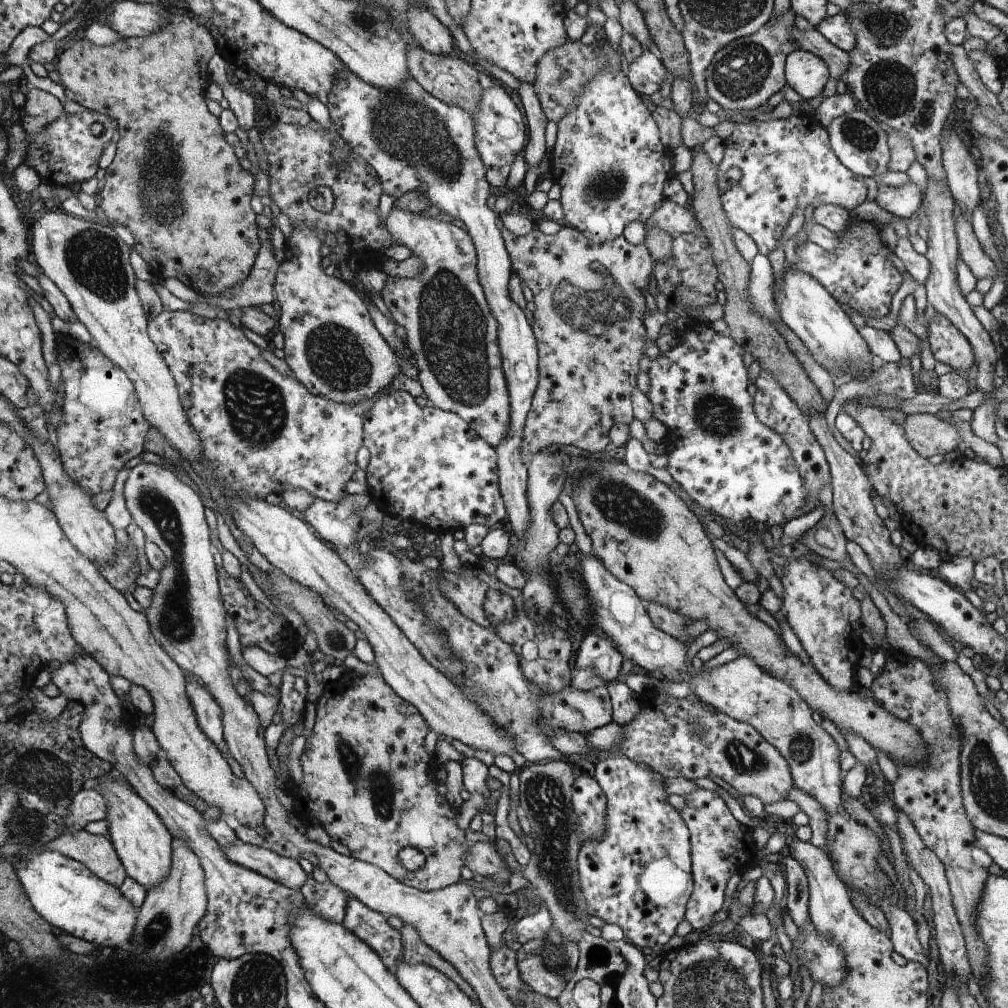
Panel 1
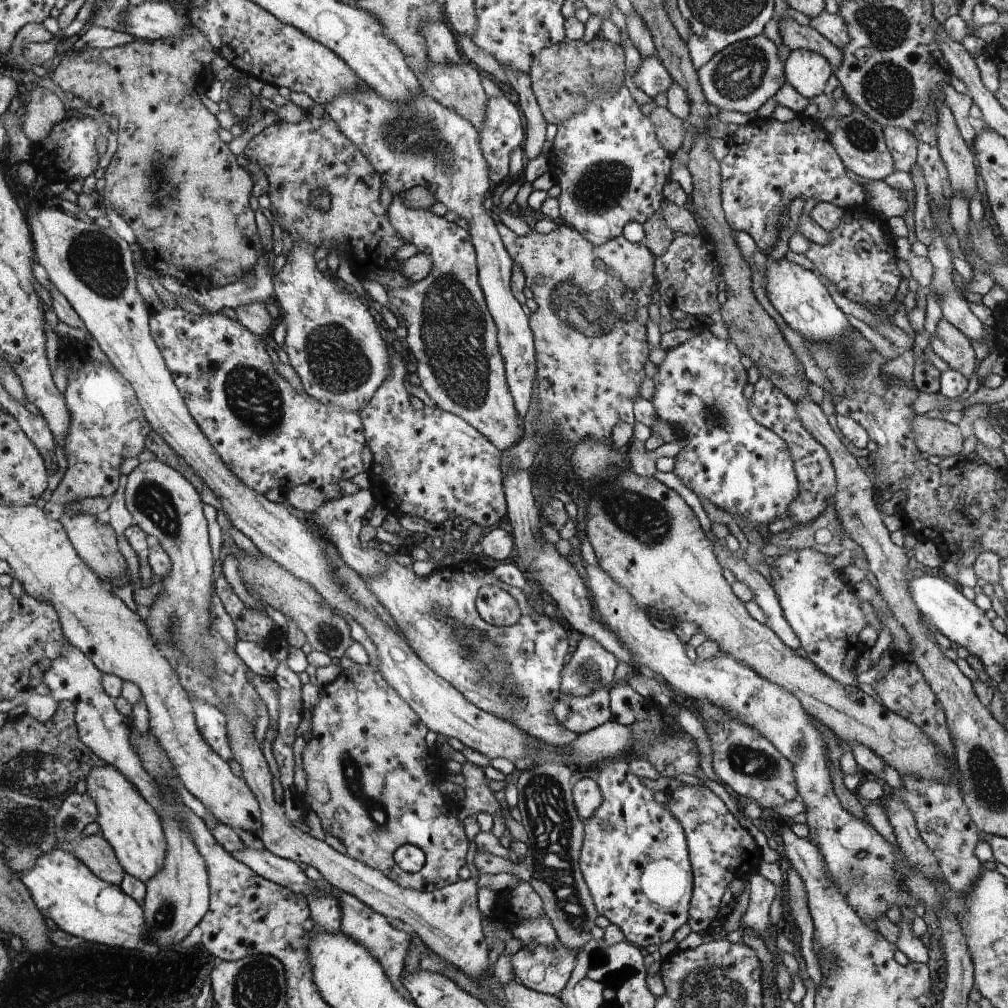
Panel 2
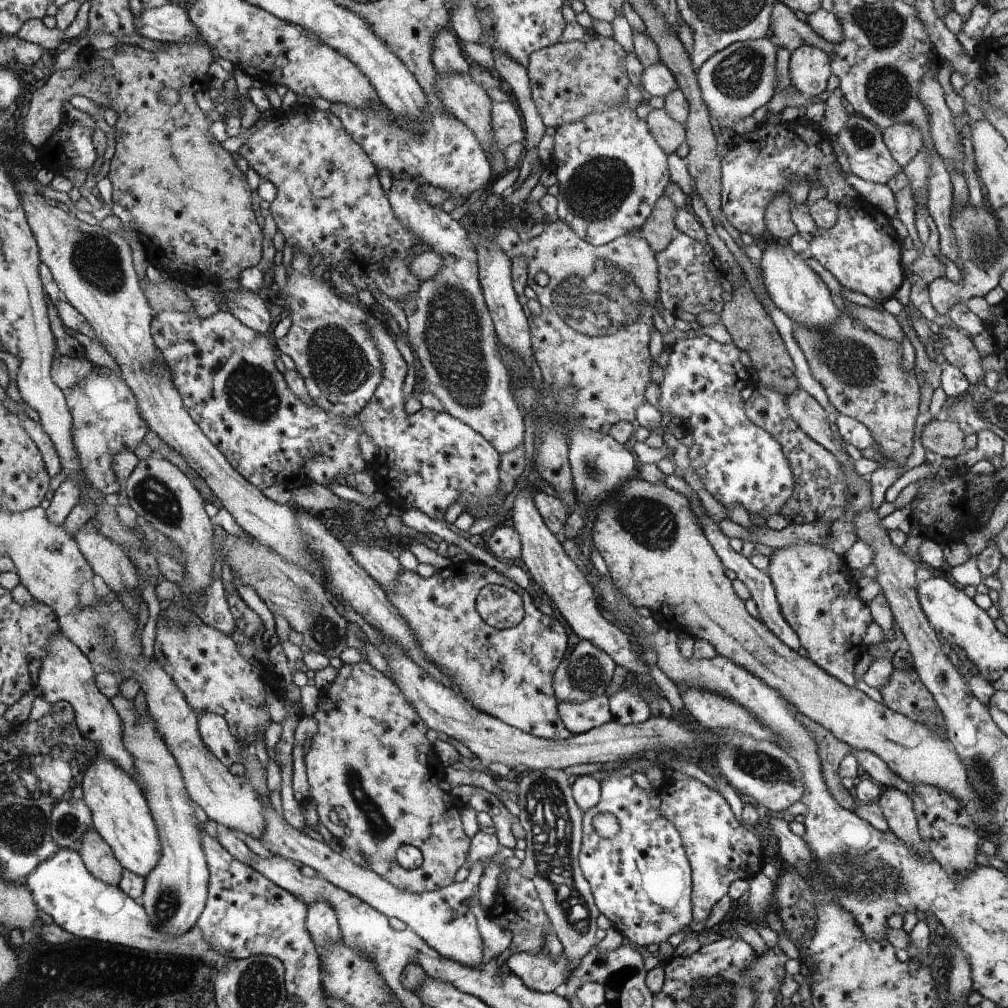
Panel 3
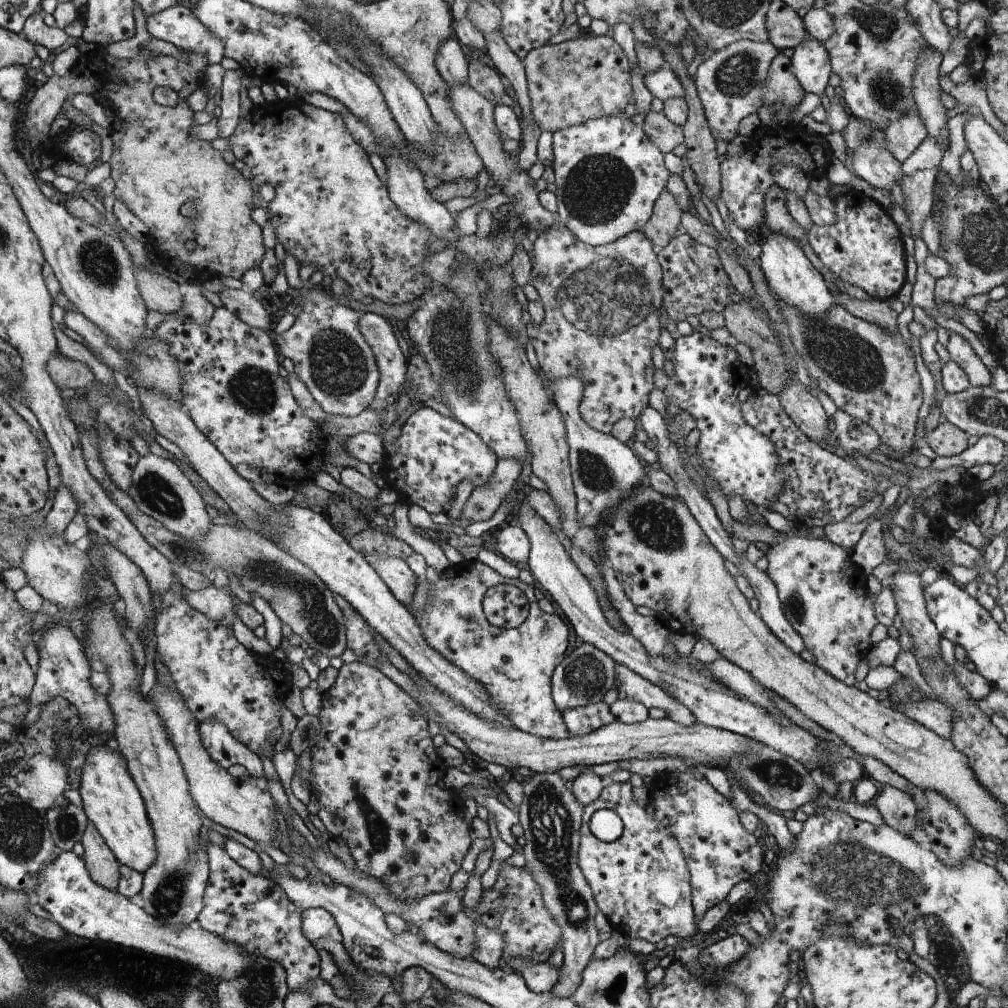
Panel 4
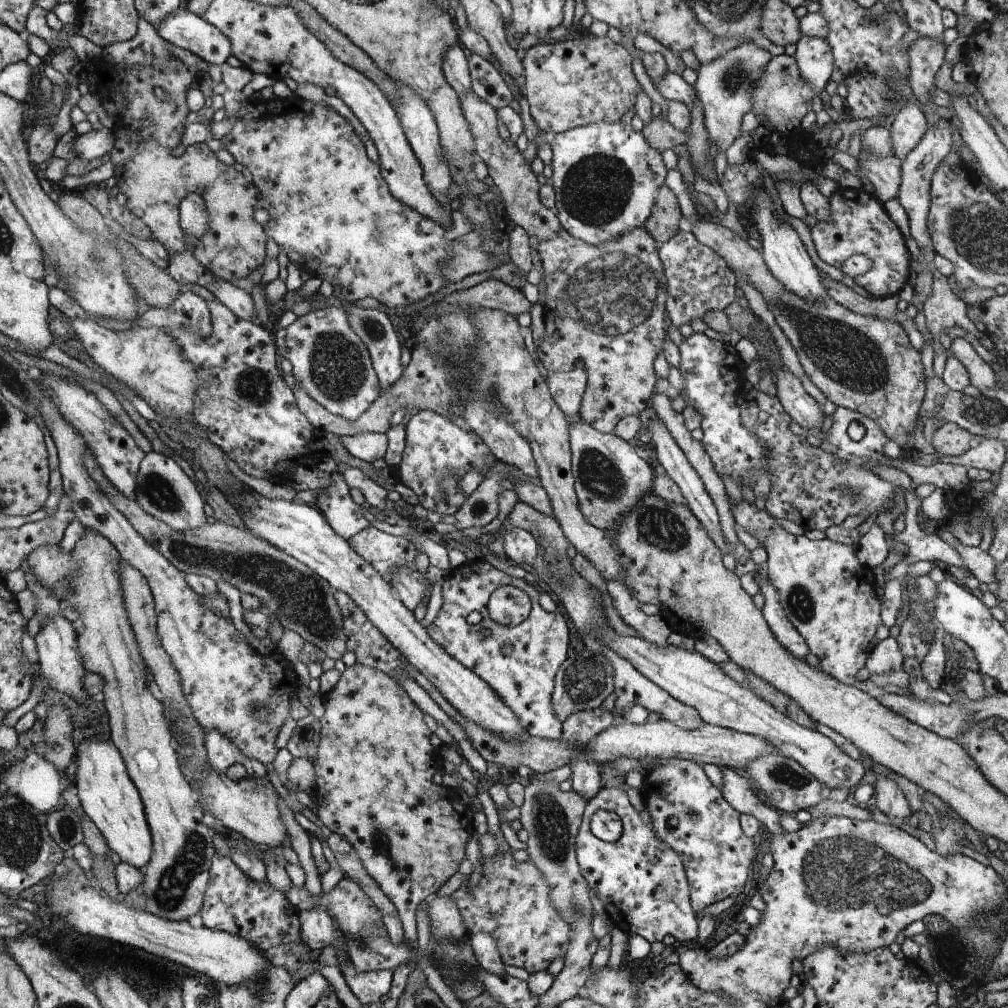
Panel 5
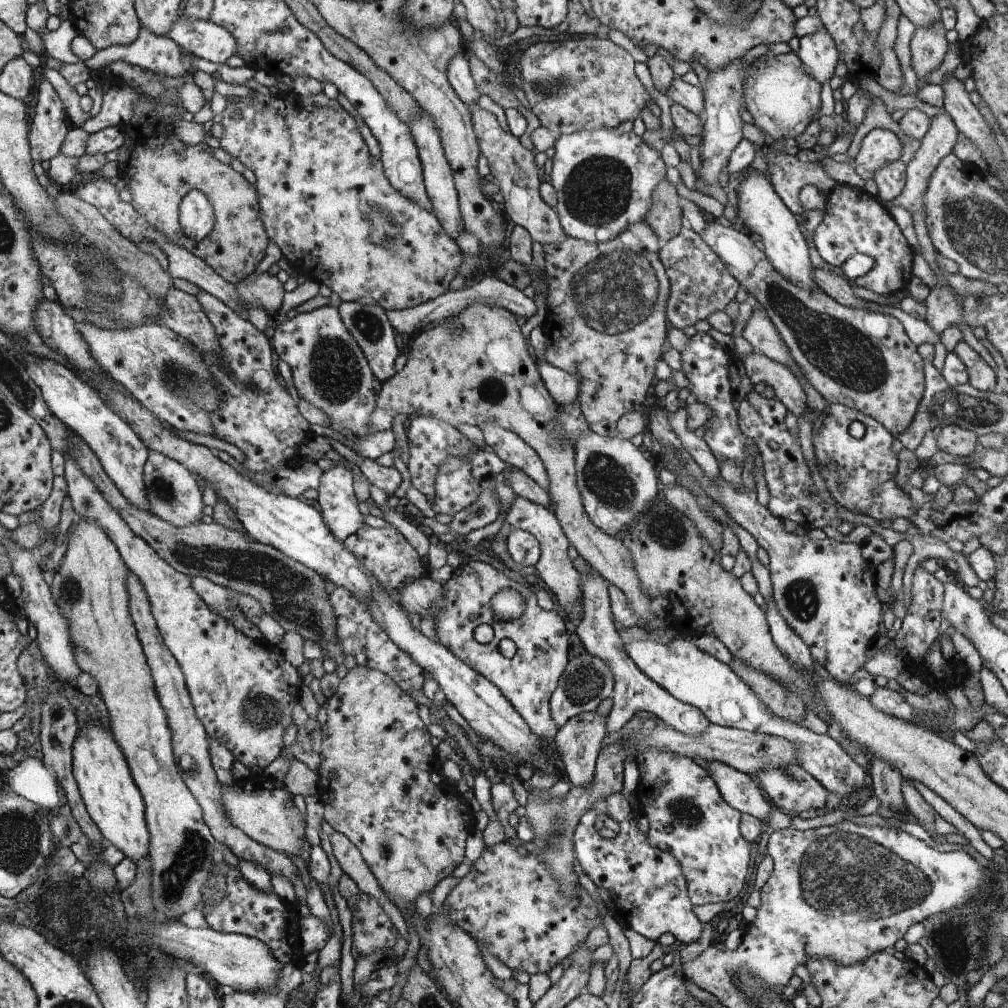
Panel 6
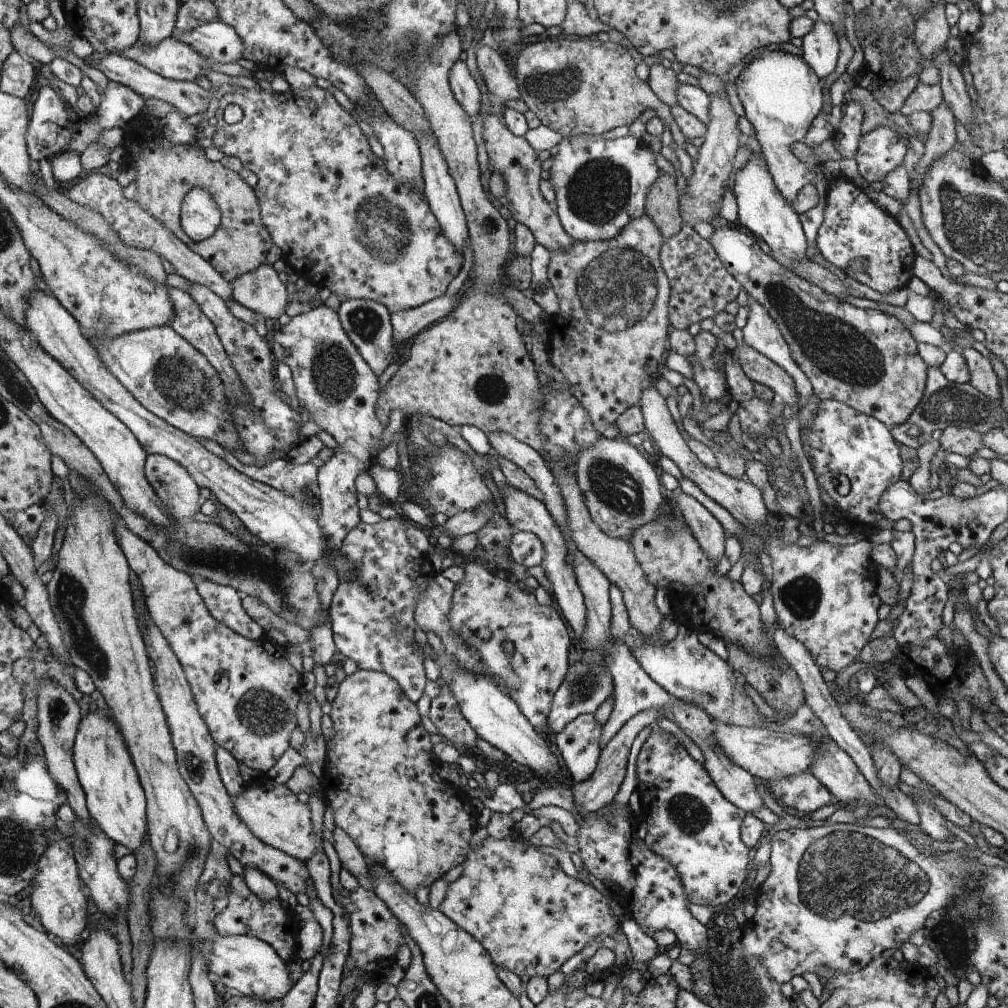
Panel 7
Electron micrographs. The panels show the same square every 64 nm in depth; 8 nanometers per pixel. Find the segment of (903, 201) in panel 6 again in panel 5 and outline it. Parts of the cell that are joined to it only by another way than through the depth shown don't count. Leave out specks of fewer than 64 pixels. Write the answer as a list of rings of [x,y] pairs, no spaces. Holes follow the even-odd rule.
[[[940,118],[933,125],[930,125],[922,140],[907,154],[906,160],[901,164],[901,185],[899,186],[897,199],[908,215],[912,238],[916,240],[921,250],[921,256],[928,266],[931,267],[933,258],[936,256],[933,240],[927,227],[929,225],[931,182],[934,171],[952,150],[952,130],[950,129],[950,124],[950,120]]]

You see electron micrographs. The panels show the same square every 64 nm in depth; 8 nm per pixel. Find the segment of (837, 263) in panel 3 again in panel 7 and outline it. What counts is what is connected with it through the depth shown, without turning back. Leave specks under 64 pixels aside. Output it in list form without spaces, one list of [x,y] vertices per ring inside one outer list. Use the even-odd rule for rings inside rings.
[[[834,176],[828,182],[823,222],[816,236],[820,254],[828,262],[844,269],[847,275],[880,294],[907,286],[914,276],[916,254],[896,217],[876,206],[864,190],[850,179]],[[858,259],[868,260],[867,268],[863,272],[852,272],[849,266]]]

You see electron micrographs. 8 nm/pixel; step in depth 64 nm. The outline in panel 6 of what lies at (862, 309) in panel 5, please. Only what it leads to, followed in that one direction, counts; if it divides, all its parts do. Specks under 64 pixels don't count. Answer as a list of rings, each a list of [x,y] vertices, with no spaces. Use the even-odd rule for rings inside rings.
[[[814,267],[812,280],[818,288],[822,289],[828,296],[831,296],[841,305],[866,309],[861,305],[864,300],[859,299],[852,293],[850,281],[846,277],[836,275],[827,269]]]

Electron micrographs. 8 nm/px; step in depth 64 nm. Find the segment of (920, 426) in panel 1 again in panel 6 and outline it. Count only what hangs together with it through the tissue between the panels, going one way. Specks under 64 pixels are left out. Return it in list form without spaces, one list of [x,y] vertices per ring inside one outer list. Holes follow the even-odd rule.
[[[951,424],[941,428],[937,437],[938,448],[956,456],[967,457],[974,453],[978,437],[971,429]]]

